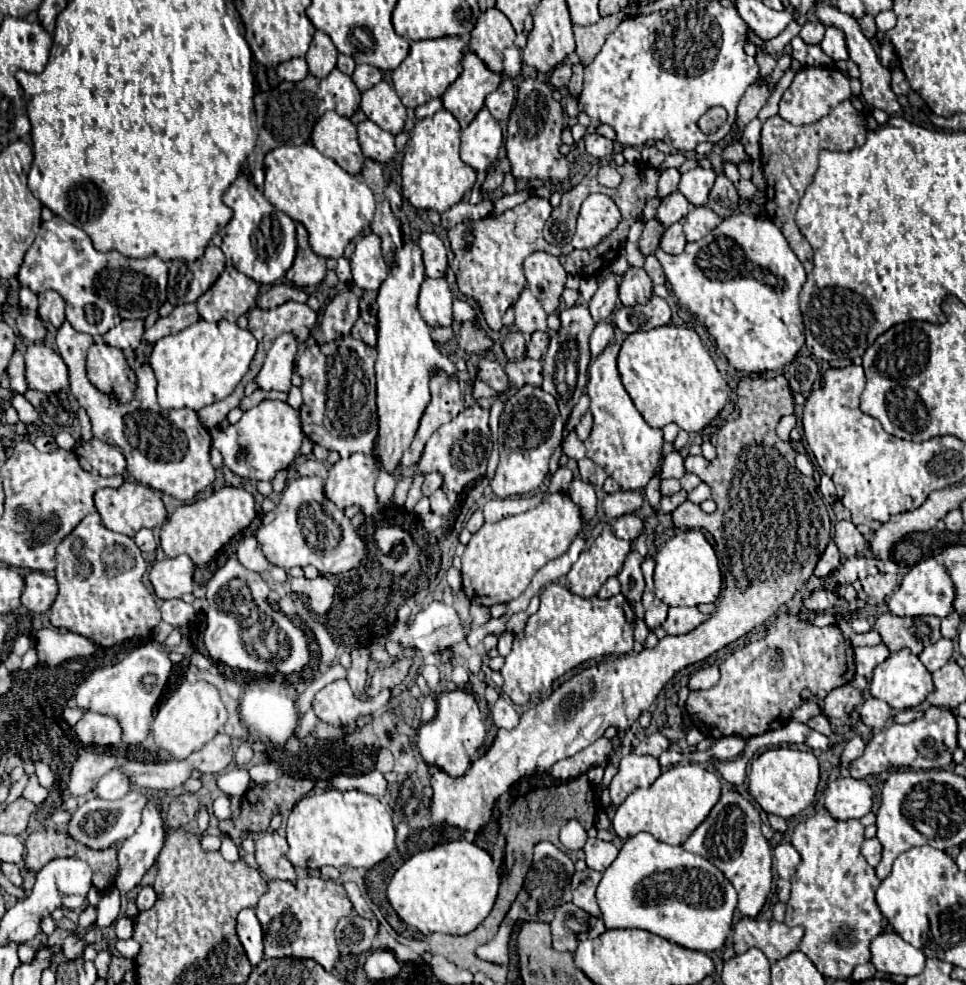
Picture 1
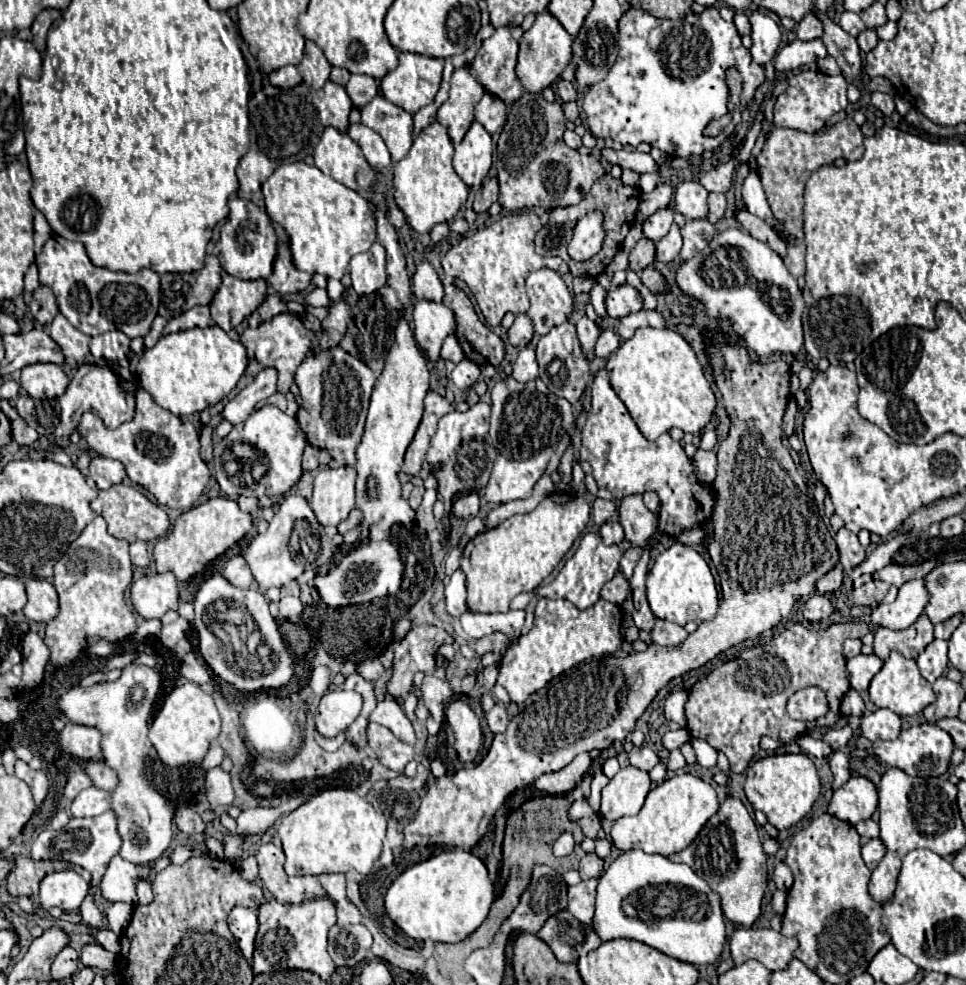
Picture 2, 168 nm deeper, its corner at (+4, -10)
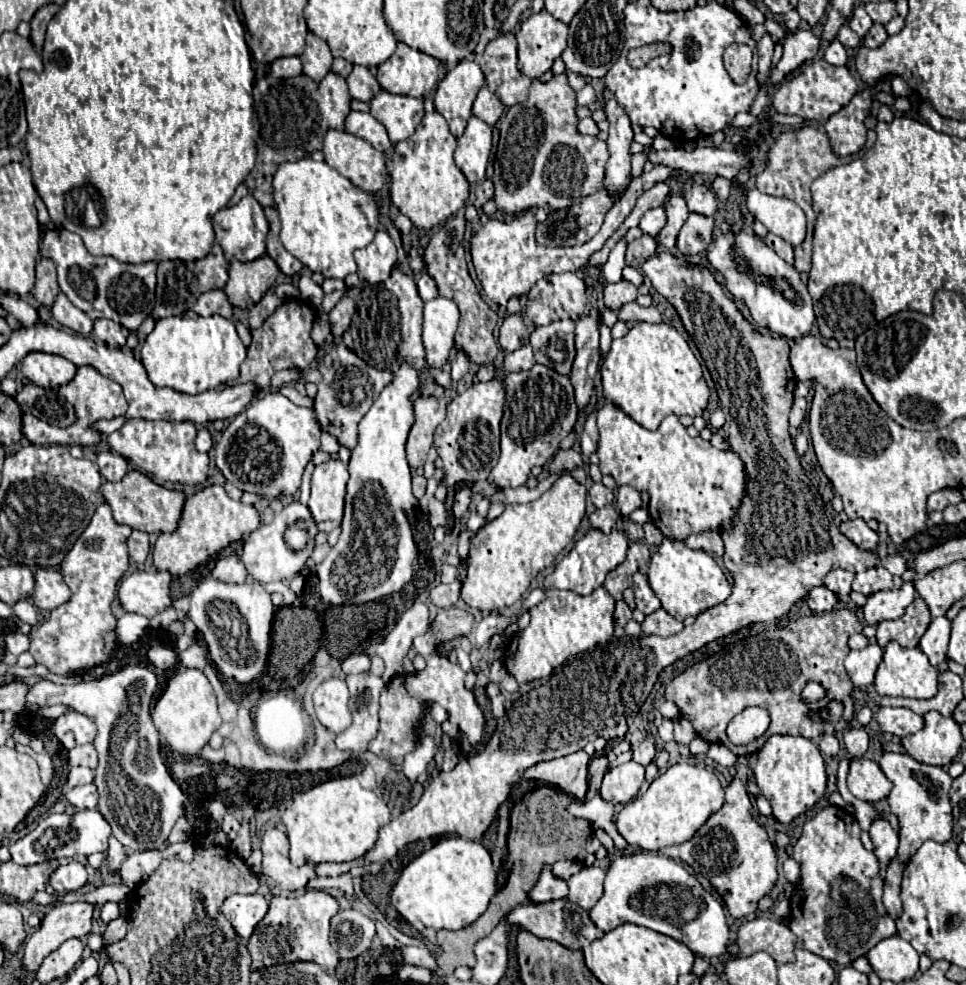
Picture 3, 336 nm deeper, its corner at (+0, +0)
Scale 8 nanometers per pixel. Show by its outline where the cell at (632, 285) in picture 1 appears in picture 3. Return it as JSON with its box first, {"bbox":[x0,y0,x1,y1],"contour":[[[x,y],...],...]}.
{"bbox":[604,280,638,312],"contour":[[[622,280],[618,284],[606,284],[606,288],[604,288],[604,304],[606,304],[606,308],[610,308],[614,312],[618,312],[620,306],[624,306],[624,304],[634,302],[636,296],[638,296],[638,288],[626,280]]]}

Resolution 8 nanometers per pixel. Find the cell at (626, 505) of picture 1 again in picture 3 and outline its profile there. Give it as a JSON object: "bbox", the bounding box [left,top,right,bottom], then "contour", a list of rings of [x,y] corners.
{"bbox":[588,482,614,508],"contour":[[[602,482],[592,484],[590,490],[588,490],[588,496],[590,496],[590,500],[592,500],[592,504],[594,504],[596,508],[602,508],[602,506],[614,502],[614,494],[612,494],[612,490],[608,490]]]}

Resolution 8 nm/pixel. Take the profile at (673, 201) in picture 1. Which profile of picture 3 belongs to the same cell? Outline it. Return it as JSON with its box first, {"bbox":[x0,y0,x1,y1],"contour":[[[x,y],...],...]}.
{"bbox":[638,206,666,238],"contour":[[[658,206],[658,208],[648,210],[648,212],[640,218],[638,228],[640,228],[644,234],[656,238],[658,232],[664,228],[664,224],[666,224],[666,212],[664,212],[664,206]]]}

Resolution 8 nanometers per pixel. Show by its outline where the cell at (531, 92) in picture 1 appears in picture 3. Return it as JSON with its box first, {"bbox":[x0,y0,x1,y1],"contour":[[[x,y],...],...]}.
{"bbox":[494,74,608,214],"contour":[[[566,74],[552,76],[550,82],[532,80],[530,96],[524,104],[510,106],[500,122],[500,142],[494,160],[494,202],[498,210],[506,214],[518,214],[528,208],[550,208],[560,210],[578,204],[584,196],[594,194],[604,182],[604,164],[608,160],[606,142],[596,136],[586,136],[578,132],[576,116],[576,92],[570,88]]]}

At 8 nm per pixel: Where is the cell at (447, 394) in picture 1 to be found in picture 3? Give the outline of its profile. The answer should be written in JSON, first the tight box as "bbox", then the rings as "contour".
{"bbox":[406,396,446,468],"contour":[[[420,396],[414,402],[414,426],[408,434],[406,454],[412,468],[424,466],[428,450],[432,446],[432,434],[436,426],[446,418],[446,400],[436,396]]]}

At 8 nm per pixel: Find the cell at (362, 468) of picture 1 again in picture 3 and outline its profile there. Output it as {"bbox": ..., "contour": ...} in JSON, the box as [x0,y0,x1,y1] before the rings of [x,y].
{"bbox":[308,460,348,522],"contour":[[[330,460],[314,468],[308,508],[316,522],[342,520],[346,482],[348,482],[348,466],[340,460]]]}

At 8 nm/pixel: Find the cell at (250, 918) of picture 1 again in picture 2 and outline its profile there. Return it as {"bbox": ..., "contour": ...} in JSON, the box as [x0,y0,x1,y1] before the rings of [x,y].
{"bbox":[228,908,258,962],"contour":[[[234,908],[228,916],[230,932],[234,934],[234,940],[240,946],[240,950],[248,962],[252,960],[252,954],[254,954],[254,938],[256,938],[256,930],[258,930],[256,916],[258,916],[258,912],[250,910],[250,908]]]}

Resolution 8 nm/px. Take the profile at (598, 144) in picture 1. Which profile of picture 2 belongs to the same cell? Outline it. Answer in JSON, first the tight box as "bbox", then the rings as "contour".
{"bbox":[602,148,658,174],"contour":[[[602,148],[602,158],[608,160],[610,164],[618,164],[622,168],[632,168],[638,174],[644,172],[656,172],[658,164],[652,160],[650,154],[640,154],[640,152],[624,152],[624,150],[610,150]]]}

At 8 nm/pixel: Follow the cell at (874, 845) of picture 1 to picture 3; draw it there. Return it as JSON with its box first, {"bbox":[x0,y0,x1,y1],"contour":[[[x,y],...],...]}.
{"bbox":[870,816,898,881],"contour":[[[878,816],[870,826],[870,838],[874,844],[874,854],[880,858],[880,876],[885,881],[886,866],[896,856],[898,850],[898,834],[892,830],[888,820]]]}

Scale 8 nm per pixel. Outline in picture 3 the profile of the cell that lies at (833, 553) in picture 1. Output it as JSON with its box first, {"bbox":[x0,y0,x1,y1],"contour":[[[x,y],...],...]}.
{"bbox":[824,570,854,594],"contour":[[[832,570],[826,580],[824,580],[824,586],[830,588],[832,592],[836,594],[850,594],[850,584],[854,580],[854,574],[848,572],[848,570]]]}

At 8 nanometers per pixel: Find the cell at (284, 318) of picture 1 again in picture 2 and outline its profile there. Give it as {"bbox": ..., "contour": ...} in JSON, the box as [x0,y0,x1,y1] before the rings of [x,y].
{"bbox":[240,314,314,394],"contour":[[[278,314],[270,322],[262,322],[256,330],[246,328],[240,336],[242,344],[248,350],[250,366],[274,366],[278,370],[278,390],[280,390],[280,394],[286,394],[290,384],[294,382],[294,372],[296,372],[298,364],[306,358],[312,338],[314,338],[314,332],[308,330],[302,324],[302,320],[294,314]]]}

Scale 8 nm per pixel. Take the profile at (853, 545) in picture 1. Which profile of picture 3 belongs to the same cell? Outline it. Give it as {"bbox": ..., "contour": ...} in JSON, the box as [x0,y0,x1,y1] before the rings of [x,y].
{"bbox":[840,520,878,550],"contour":[[[848,520],[840,524],[840,532],[850,538],[858,548],[862,550],[876,550],[878,546],[878,534],[868,528],[864,520]]]}

